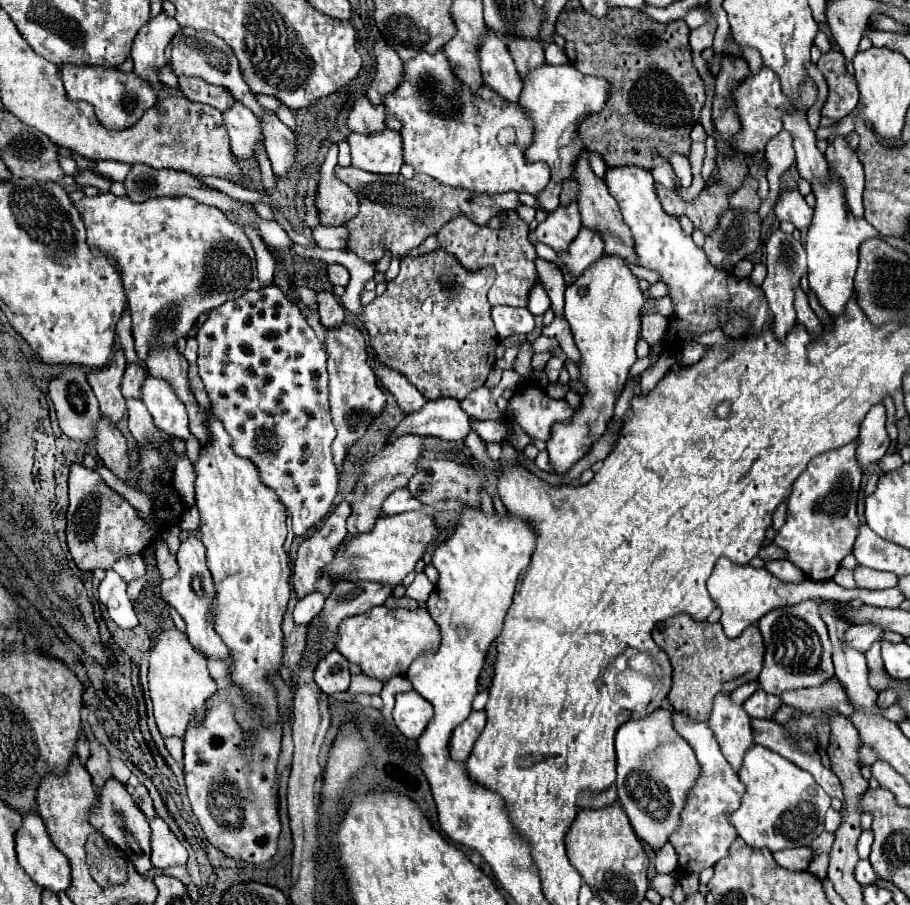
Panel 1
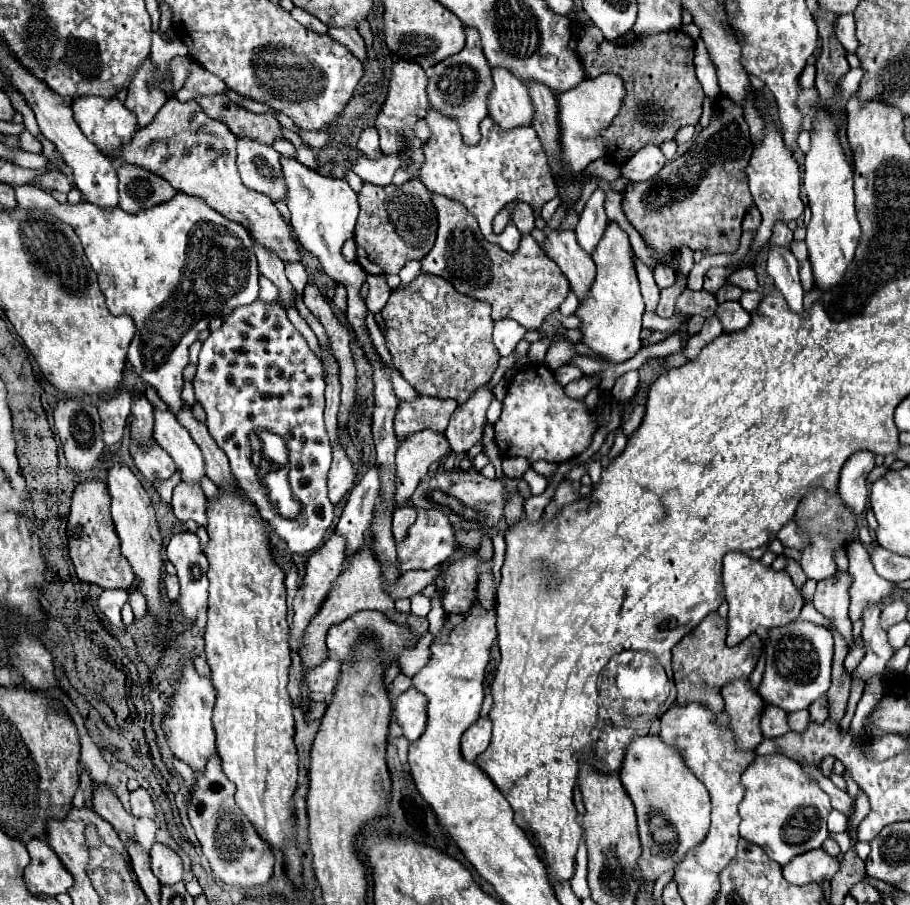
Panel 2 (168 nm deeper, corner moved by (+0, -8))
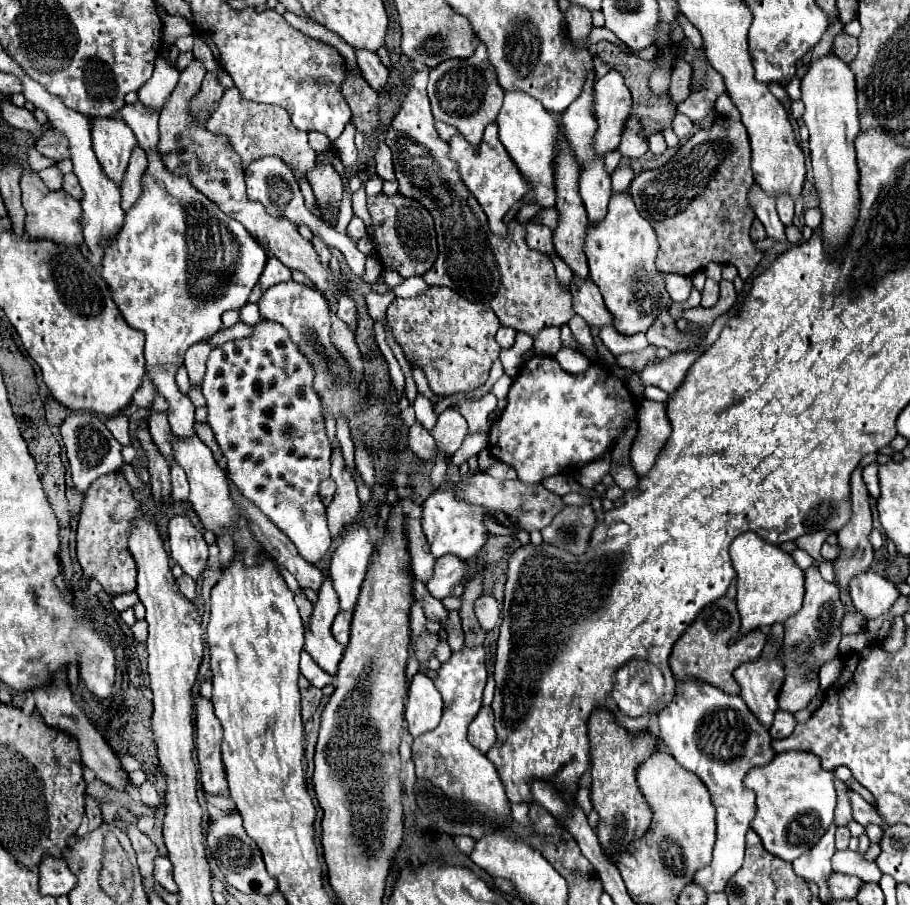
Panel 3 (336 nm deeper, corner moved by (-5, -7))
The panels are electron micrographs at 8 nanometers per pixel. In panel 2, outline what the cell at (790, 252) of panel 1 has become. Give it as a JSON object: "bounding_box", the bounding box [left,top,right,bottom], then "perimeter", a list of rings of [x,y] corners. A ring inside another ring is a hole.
{"bounding_box":[769,223,793,249],"perimeter":[[[777,223],[773,227],[773,237],[769,239],[769,245],[771,247],[785,247],[785,249],[789,249],[791,243],[793,243],[793,233],[787,229],[785,223]]]}

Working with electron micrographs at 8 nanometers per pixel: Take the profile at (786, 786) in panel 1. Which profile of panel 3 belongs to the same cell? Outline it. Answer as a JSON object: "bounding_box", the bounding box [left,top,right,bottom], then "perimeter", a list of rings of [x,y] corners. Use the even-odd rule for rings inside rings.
{"bounding_box":[744,752,834,862],"perimeter":[[[812,752],[776,754],[770,764],[752,768],[744,778],[744,786],[756,792],[756,816],[750,828],[762,838],[764,848],[782,860],[792,862],[808,852],[834,820],[834,772],[824,770],[820,758]]]}

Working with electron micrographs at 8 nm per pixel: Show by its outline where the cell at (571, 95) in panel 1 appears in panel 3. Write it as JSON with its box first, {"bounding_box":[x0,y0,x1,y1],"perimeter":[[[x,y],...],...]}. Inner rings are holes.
{"bounding_box":[594,70,632,154],"perimeter":[[[610,70],[606,76],[596,80],[596,120],[598,132],[594,136],[594,150],[606,154],[618,148],[624,124],[632,112],[632,96],[624,84],[622,74]]]}

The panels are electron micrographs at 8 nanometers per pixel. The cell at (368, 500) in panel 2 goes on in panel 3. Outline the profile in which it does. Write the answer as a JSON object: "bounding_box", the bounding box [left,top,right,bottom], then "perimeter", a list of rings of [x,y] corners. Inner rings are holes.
{"bounding_box":[330,524,372,612],"perimeter":[[[354,524],[344,532],[344,540],[338,544],[330,564],[330,578],[340,600],[340,612],[354,610],[372,552],[370,532],[364,526]]]}

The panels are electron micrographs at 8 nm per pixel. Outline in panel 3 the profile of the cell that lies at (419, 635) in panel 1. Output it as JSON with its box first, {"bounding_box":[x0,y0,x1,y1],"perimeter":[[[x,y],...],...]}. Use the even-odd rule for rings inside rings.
{"bounding_box":[332,610,352,646],"perimeter":[[[352,610],[340,612],[340,614],[334,618],[334,622],[332,622],[332,634],[334,634],[334,638],[336,638],[342,646],[348,644],[348,626],[350,626],[350,620],[352,620]]]}

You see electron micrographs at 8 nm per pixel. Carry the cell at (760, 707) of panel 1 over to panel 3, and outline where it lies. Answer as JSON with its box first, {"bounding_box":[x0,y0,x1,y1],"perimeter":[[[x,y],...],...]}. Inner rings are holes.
{"bounding_box":[770,710,796,740],"perimeter":[[[778,710],[776,716],[774,716],[774,722],[772,722],[772,726],[770,726],[770,736],[772,736],[774,740],[778,740],[778,738],[788,738],[788,736],[792,734],[794,726],[796,726],[794,716],[792,716],[790,712],[786,712],[786,710]]]}

